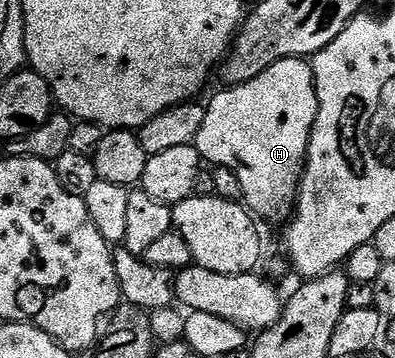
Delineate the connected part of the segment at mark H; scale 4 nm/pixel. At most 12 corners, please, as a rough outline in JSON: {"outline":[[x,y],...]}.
{"outline":[[302,57],[207,102],[194,142],[287,222],[318,115]]}

